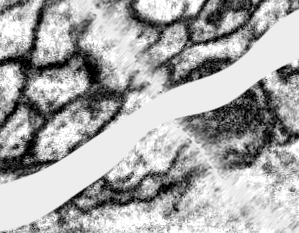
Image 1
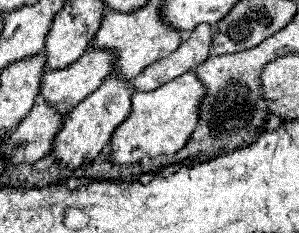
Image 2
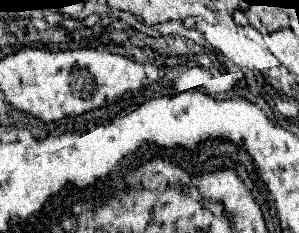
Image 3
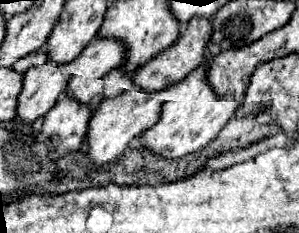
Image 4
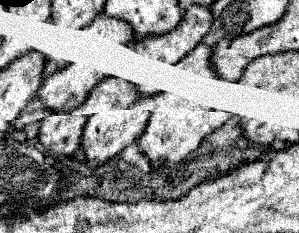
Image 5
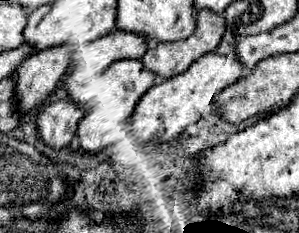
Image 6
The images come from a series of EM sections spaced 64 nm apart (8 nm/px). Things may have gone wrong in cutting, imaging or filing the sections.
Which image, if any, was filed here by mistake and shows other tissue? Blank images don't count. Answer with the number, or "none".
3

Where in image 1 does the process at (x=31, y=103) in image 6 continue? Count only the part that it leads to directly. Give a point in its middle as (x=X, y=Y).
(x=0, y=99)

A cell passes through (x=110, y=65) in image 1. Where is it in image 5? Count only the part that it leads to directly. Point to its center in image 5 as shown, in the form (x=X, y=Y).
(x=148, y=2)

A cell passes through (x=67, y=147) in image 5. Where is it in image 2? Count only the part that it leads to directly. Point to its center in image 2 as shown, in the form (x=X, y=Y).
(x=35, y=137)

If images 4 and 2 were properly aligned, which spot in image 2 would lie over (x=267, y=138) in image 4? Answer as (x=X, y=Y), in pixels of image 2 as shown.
(x=246, y=129)

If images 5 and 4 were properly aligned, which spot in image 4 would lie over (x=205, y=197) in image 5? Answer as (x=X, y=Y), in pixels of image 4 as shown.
(x=222, y=181)

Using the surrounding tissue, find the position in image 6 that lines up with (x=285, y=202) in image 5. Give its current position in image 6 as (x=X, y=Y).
(x=280, y=166)

